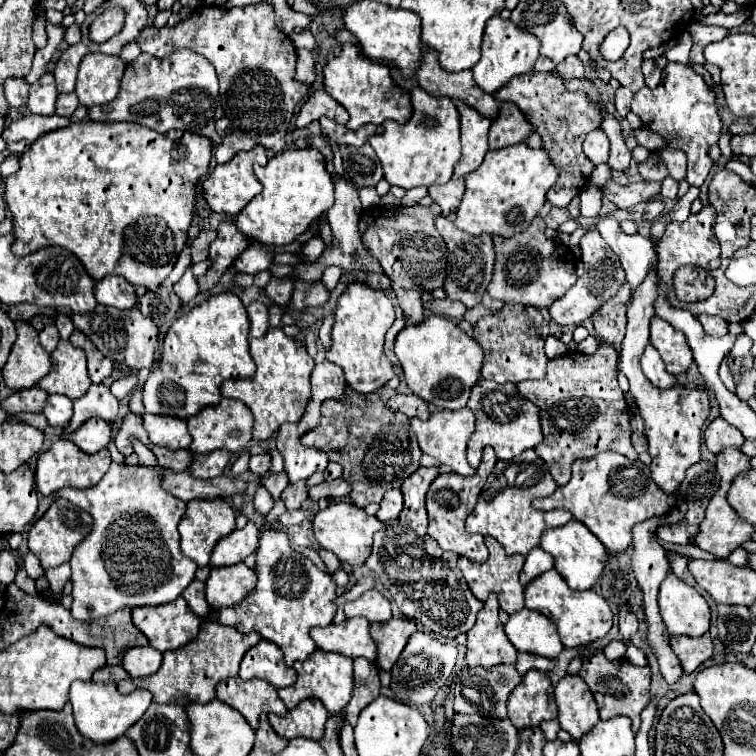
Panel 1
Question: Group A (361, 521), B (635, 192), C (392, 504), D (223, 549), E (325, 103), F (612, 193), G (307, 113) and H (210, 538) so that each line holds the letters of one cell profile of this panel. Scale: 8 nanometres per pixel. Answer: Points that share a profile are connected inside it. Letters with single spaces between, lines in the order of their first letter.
A
B F
C
D
E G
H

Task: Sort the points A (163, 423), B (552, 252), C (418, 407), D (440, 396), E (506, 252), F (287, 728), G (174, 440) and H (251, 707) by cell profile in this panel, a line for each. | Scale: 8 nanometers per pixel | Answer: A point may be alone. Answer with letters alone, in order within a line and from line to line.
A G
B E
C
D
F
H

